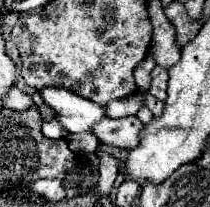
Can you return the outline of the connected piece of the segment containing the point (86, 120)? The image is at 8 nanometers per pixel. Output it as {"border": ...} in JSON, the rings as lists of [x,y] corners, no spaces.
{"border":[[[45,88],[41,90],[45,102],[57,112],[55,116],[61,120],[67,132],[93,132],[93,126],[107,118],[105,106],[81,98],[65,88]]]}

